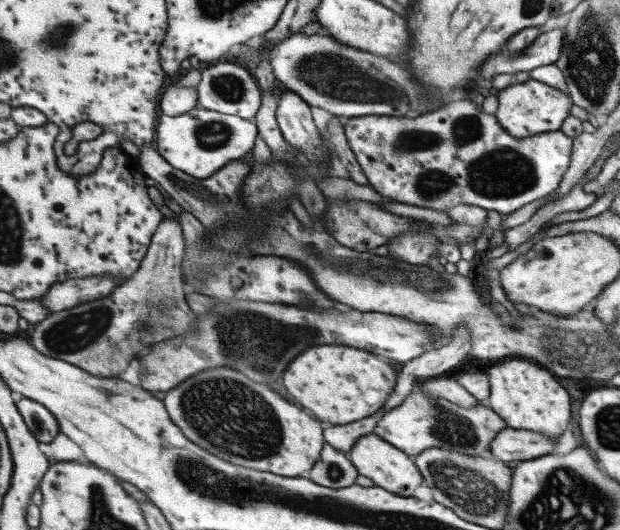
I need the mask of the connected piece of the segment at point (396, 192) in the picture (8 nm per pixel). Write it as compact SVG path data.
M462 98L460 100L454 100L439 106L439 108L433 109L426 114L423 114L417 118L400 118L388 115L364 115L364 116L352 116L351 118L344 119L344 126L346 134L351 144L351 149L356 153L358 163L365 172L368 179L367 185L371 185L377 192L383 194L387 199L391 198L393 201L406 203L409 205L417 205L419 207L427 207L427 209L434 209L437 211L445 211L451 209L451 206L457 206L459 204L476 205L483 209L492 209L497 211L501 215L506 215L539 199L539 197L545 197L551 191L557 189L563 174L569 166L569 159L571 157L571 137L563 135L561 131L545 131L545 133L539 133L537 135L531 135L531 137L525 137L525 139L515 139L511 135L507 135L507 131L497 123L495 115L483 113L481 106L471 100Z

